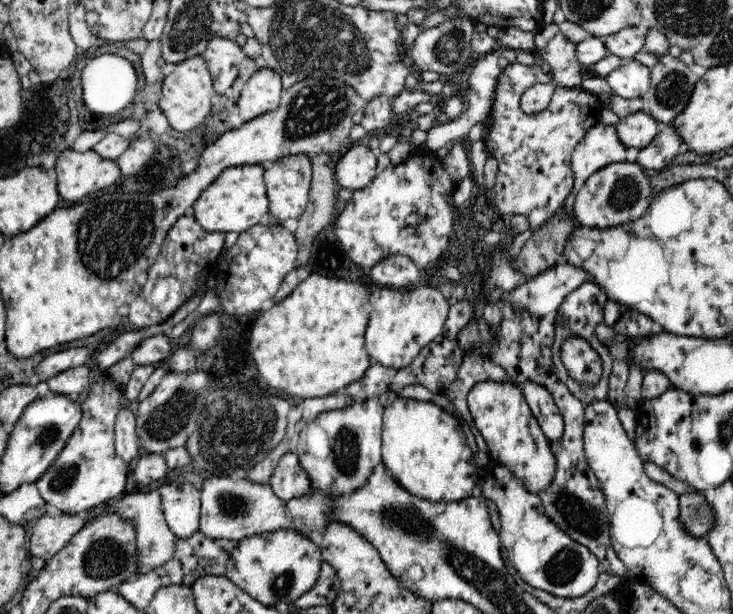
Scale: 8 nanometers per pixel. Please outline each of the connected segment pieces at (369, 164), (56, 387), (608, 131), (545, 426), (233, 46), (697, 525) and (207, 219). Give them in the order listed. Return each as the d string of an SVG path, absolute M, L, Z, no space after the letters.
M351 146L335 166L338 185L352 192L366 188L376 176L376 164L369 146Z
M78 366L56 376L45 380L48 382L48 389L51 392L58 392L58 395L69 395L71 397L81 398L90 387L90 368L88 366Z
M599 120L586 132L571 154L574 187L564 203L568 213L573 213L576 196L586 179L608 164L626 160L626 149L627 146L620 140L614 124L605 124Z
M532 381L521 387L526 403L542 432L549 440L558 440L564 432L564 419L550 392Z
M216 37L208 43L203 57L214 81L213 89L224 93L235 83L240 63L246 56L235 40Z
M685 485L689 492L678 495L678 520L686 529L686 535L696 539L704 539L715 525L715 512L713 503L709 502L704 491L697 490L693 486Z
M243 164L225 168L216 180L207 187L194 202L191 209L196 221L202 229L210 232L245 232L256 224L260 224L269 212L269 199L266 182L264 182L265 166L267 164Z

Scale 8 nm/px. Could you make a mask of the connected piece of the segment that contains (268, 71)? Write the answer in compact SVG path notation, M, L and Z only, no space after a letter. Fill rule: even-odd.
M260 67L241 90L239 116L245 122L278 108L282 91L281 76L271 68Z

